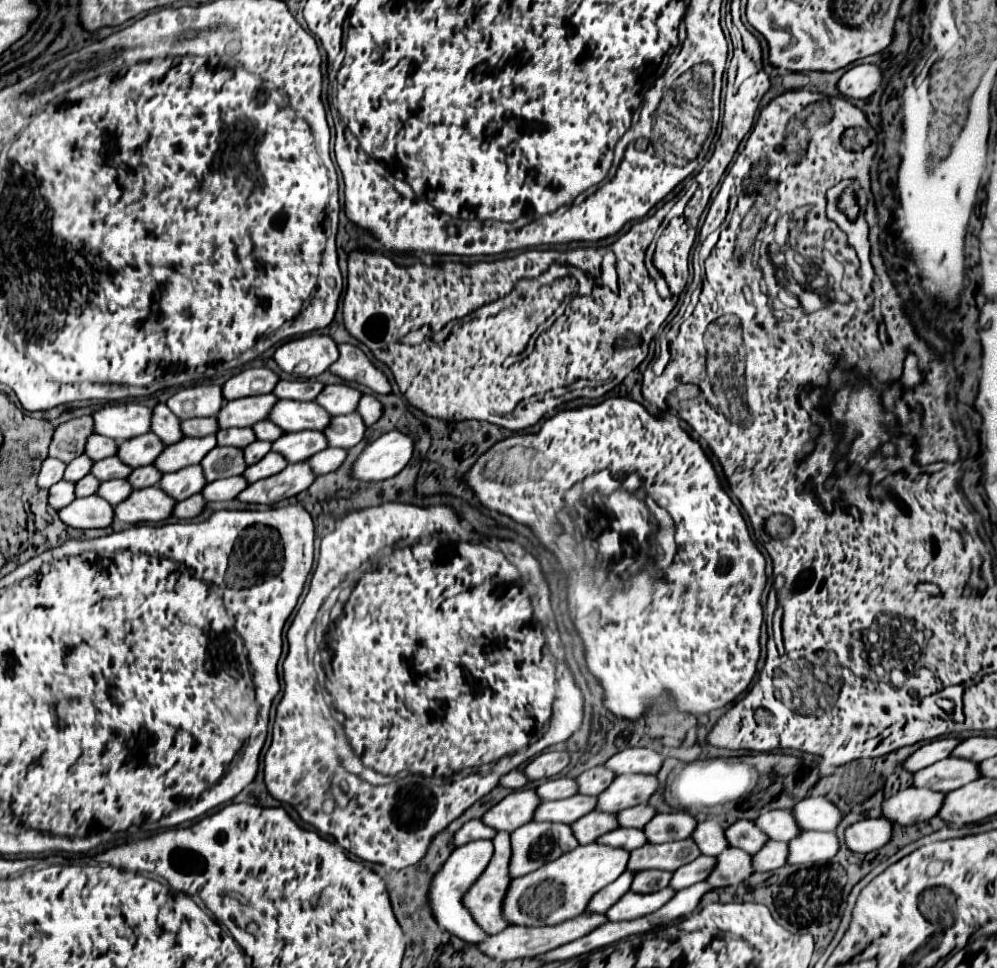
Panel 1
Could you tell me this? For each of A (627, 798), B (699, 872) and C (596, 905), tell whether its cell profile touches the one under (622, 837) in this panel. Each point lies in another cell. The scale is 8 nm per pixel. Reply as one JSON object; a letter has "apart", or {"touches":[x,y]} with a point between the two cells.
{"A":"apart","B":"apart","C":"apart"}

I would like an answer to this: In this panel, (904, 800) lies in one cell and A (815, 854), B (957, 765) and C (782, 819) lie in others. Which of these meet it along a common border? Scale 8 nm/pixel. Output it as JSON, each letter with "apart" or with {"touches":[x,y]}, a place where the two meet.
{"A":"apart","B":{"touches":[929,788]},"C":"apart"}

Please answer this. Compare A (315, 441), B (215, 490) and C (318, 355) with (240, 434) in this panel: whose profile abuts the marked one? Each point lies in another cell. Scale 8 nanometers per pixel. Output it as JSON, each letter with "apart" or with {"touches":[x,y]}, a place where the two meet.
{"A":"apart","B":"apart","C":"apart"}

